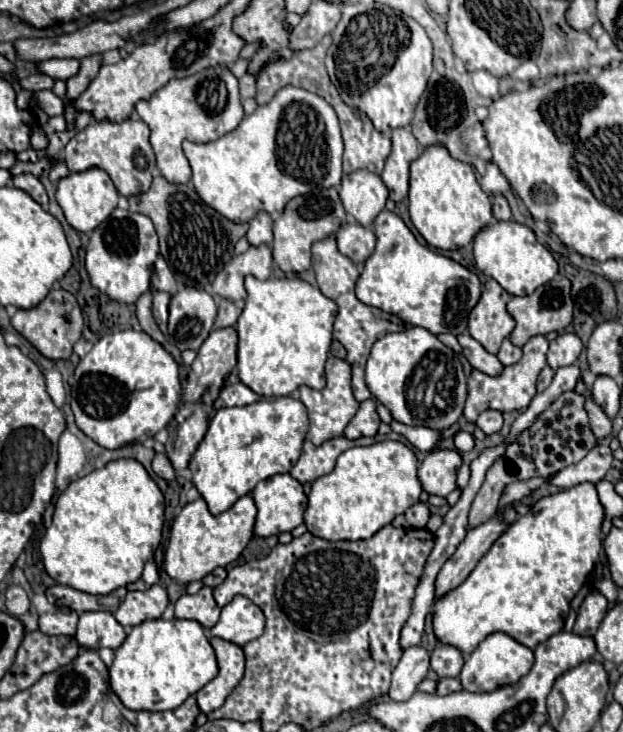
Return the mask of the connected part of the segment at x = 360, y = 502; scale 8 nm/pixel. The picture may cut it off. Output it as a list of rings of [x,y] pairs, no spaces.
[[[395,440],[345,450],[337,458],[335,470],[313,482],[305,510],[307,530],[331,542],[371,538],[377,530],[391,524],[397,514],[419,502],[423,488],[417,478],[417,466],[413,450]]]

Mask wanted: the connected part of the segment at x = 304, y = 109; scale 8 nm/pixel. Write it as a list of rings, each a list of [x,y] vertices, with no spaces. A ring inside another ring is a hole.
[[[285,86],[281,88],[271,102],[257,106],[253,114],[247,114],[241,124],[225,134],[219,140],[195,144],[195,142],[183,142],[183,152],[191,164],[193,170],[193,186],[195,192],[211,206],[213,210],[219,210],[225,218],[231,218],[233,222],[247,222],[251,220],[259,210],[265,212],[283,212],[285,204],[301,194],[309,194],[315,190],[325,190],[331,186],[341,184],[341,154],[343,154],[343,140],[339,132],[339,120],[333,110],[333,106],[321,98],[319,94],[313,94],[303,88]]]

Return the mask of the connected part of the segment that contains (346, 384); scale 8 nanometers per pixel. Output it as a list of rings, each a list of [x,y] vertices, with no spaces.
[[[333,354],[327,358],[327,364],[325,364],[325,378],[327,378],[327,384],[323,390],[313,390],[309,386],[301,386],[299,392],[301,392],[301,402],[305,404],[307,412],[309,412],[309,432],[307,432],[307,438],[313,442],[313,444],[323,444],[335,436],[341,436],[345,426],[349,424],[349,420],[355,416],[355,412],[359,410],[359,402],[355,400],[353,396],[353,390],[351,390],[351,366],[341,360],[341,358],[335,358]]]

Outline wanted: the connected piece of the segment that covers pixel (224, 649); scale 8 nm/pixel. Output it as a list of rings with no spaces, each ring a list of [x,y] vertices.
[[[211,638],[211,646],[217,654],[219,674],[197,692],[197,704],[205,714],[223,706],[225,698],[239,684],[245,670],[245,656],[241,646],[235,646],[233,642],[221,638]]]

